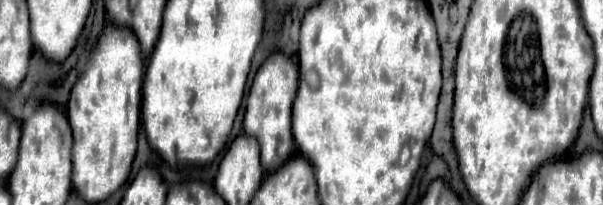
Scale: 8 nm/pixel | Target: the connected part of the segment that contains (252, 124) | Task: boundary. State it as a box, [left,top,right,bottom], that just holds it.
[244,53,298,171]

